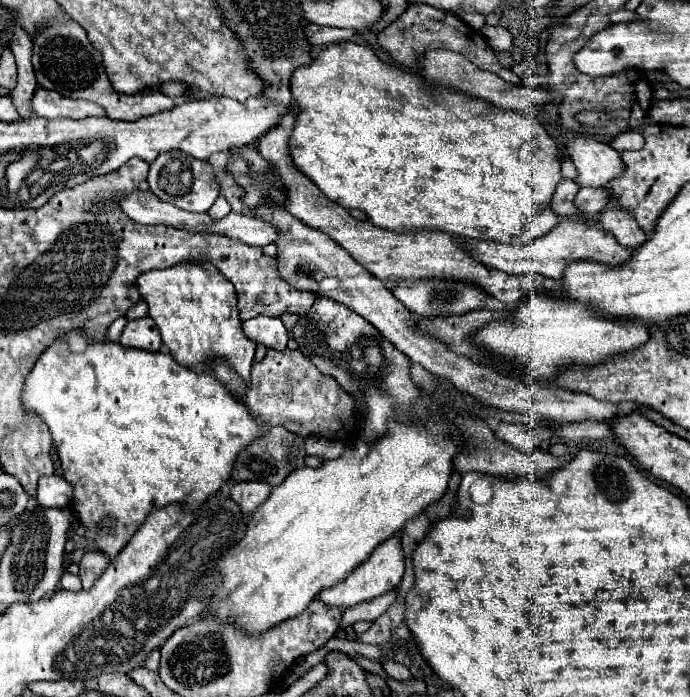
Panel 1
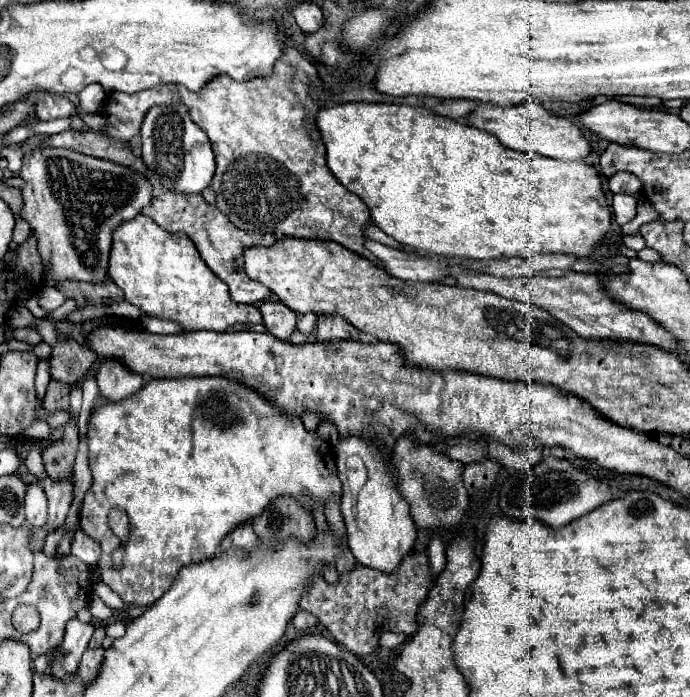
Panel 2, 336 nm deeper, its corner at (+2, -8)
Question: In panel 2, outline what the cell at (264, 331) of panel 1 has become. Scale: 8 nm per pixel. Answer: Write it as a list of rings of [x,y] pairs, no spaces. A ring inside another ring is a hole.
[[[264,302],[260,306],[260,312],[264,316],[268,334],[272,334],[274,338],[288,340],[290,334],[296,330],[296,314],[282,302]]]

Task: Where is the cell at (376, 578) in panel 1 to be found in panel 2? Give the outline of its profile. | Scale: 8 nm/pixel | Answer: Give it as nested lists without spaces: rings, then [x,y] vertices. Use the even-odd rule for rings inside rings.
[[[358,436],[337,442],[335,457],[338,476],[342,480],[342,516],[348,530],[350,552],[364,566],[384,574],[396,572],[404,556],[408,556],[414,548],[416,526],[412,522],[408,502],[400,496],[392,482],[386,460],[378,448],[372,448],[370,442]]]

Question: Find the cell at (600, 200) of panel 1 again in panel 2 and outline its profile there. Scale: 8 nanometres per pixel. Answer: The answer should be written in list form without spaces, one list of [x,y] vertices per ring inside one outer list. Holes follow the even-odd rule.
[[[618,172],[608,180],[608,188],[610,188],[612,194],[628,194],[628,196],[638,198],[642,186],[640,186],[640,180],[634,174]]]

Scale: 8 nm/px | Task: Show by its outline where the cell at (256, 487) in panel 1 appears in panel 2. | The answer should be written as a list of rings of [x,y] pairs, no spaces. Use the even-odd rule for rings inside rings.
[[[244,522],[238,528],[234,528],[220,544],[222,550],[230,550],[230,548],[244,548],[244,550],[252,550],[256,546],[256,532],[252,528],[252,522]]]

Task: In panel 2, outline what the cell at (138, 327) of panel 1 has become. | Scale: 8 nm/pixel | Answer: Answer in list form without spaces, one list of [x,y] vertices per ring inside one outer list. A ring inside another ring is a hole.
[[[106,358],[100,362],[96,382],[98,382],[100,394],[114,402],[114,400],[124,400],[134,392],[138,392],[144,384],[144,378],[132,372],[118,358]]]

